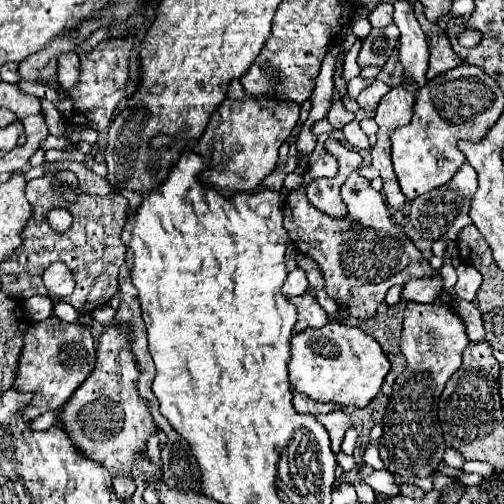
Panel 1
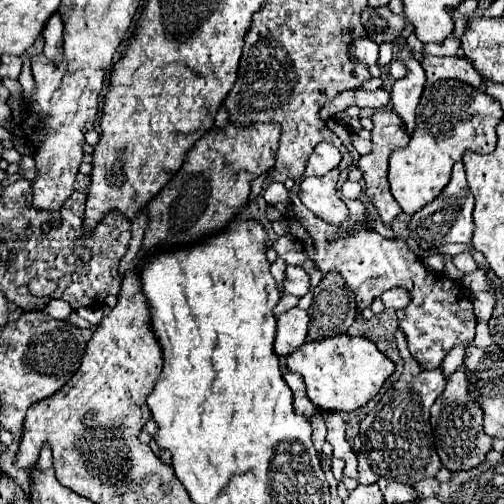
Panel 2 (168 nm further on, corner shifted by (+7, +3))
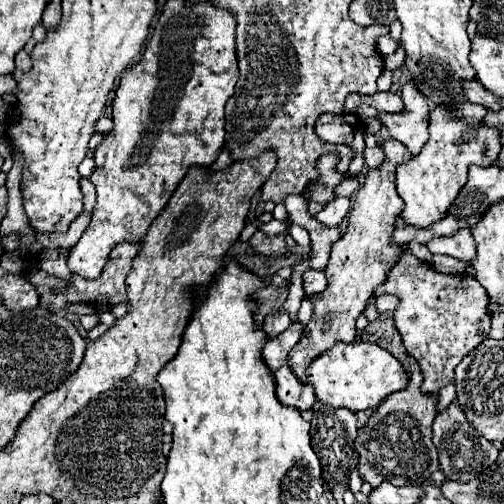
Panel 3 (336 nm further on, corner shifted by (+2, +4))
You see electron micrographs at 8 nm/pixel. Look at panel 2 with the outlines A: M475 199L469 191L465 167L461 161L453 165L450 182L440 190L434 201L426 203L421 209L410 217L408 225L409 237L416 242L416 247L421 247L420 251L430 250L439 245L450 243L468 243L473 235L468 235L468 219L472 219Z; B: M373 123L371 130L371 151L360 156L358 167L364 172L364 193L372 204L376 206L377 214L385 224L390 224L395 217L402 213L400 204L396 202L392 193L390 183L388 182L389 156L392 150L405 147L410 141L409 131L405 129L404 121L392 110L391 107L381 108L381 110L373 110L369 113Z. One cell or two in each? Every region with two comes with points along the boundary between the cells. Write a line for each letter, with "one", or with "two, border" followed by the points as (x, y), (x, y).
A: one
B: one

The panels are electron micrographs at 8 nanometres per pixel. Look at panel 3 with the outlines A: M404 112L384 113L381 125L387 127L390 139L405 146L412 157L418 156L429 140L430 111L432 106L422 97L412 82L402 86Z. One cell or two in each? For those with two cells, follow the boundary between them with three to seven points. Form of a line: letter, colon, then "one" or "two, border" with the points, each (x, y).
A: one

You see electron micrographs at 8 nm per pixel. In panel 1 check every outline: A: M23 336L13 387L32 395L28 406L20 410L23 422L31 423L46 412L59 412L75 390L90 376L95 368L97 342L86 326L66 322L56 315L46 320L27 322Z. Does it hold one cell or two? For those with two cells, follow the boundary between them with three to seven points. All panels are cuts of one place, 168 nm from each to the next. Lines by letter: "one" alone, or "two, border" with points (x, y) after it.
A: one

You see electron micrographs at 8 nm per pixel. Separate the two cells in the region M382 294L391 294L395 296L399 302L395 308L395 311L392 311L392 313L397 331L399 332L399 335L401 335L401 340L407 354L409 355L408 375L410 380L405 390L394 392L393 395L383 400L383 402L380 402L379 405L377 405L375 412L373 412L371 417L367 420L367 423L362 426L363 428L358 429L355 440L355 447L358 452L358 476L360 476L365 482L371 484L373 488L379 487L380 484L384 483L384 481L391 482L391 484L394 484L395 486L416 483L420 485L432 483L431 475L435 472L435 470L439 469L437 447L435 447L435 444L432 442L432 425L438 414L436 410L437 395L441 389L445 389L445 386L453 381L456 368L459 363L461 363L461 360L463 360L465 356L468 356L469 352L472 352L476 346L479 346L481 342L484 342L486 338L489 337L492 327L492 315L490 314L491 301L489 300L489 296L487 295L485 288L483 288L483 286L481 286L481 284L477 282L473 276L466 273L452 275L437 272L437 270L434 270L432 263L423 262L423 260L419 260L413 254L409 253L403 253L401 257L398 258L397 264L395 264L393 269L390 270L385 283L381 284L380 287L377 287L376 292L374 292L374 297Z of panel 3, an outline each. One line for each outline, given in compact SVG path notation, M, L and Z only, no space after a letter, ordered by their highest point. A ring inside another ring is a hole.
M403 253L390 270L385 283L377 287L374 297L382 294L391 294L398 299L399 304L395 311L392 311L393 320L407 354L419 364L424 378L421 384L423 394L438 395L441 389L445 389L445 386L453 381L461 360L484 342L491 333L491 301L485 288L469 274L443 274L434 270L432 263L423 262L413 254Z
M409 359L409 384L377 405L367 423L358 429L358 476L377 488L384 481L395 486L432 483L431 475L439 469L438 451L432 442L432 425L437 417L437 395L423 394L423 374L417 361Z

